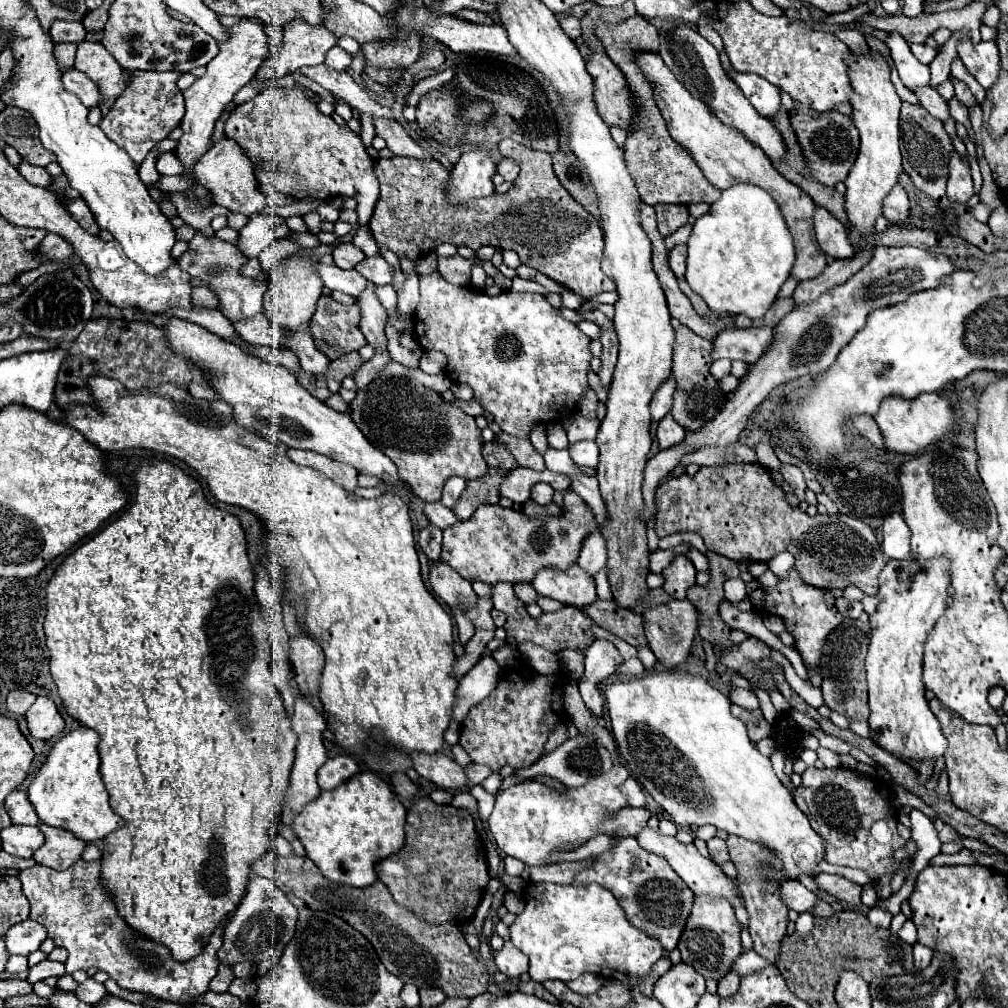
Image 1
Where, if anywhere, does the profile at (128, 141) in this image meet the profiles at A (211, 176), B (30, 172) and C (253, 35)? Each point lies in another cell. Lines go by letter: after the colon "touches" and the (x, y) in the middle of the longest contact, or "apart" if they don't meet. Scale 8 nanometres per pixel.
A: apart
B: apart
C: touches (185, 108)

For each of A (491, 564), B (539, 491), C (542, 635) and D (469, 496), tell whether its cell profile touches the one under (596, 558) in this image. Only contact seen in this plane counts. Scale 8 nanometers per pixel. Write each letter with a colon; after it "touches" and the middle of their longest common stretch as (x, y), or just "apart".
A: touches (583, 541)
B: apart
C: apart
D: apart

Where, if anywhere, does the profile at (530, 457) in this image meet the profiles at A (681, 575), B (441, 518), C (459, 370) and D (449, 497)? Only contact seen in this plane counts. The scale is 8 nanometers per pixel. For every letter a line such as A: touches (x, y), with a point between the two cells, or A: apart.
A: apart
B: apart
C: touches (514, 435)
D: apart

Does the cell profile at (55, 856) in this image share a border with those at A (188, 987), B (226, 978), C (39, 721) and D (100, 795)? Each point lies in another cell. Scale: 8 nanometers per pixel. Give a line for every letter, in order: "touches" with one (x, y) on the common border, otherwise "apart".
A: touches (57, 869)
B: apart
C: apart
D: touches (65, 829)

